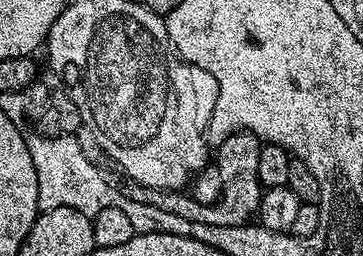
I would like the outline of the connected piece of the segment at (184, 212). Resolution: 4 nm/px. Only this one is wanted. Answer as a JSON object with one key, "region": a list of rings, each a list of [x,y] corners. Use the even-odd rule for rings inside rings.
{"region":[[[236,131],[226,141],[218,144],[217,153],[214,155],[214,165],[222,173],[222,193],[220,199],[214,205],[202,205],[194,201],[191,194],[183,190],[169,191],[167,194],[162,191],[155,191],[144,187],[140,183],[132,183],[130,194],[134,201],[142,201],[150,205],[161,205],[166,213],[174,213],[186,221],[198,221],[206,225],[230,225],[234,229],[243,228],[253,222],[254,216],[260,210],[260,197],[262,188],[258,177],[258,153],[262,146],[262,140],[248,131]]]}

